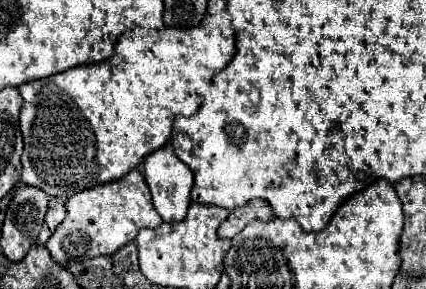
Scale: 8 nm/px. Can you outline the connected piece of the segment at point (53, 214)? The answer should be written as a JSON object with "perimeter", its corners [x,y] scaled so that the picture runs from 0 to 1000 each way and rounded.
{"perimeter":[[[115,685],[115,727],[110,727],[110,747],[106,747],[106,768],[101,768],[101,796],[87,817],[92,851],[106,851],[106,837],[129,803],[129,789],[148,768],[148,754],[153,754],[153,699],[148,699],[148,685]]]}

